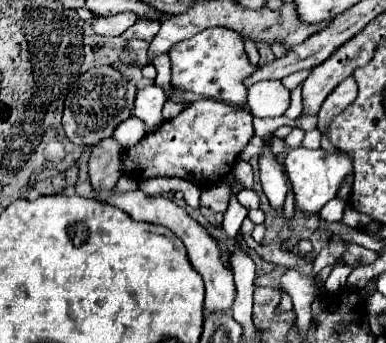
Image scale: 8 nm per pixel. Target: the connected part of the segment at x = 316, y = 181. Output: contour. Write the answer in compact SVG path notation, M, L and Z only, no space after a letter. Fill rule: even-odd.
M303 146L297 150L291 150L287 154L285 170L287 170L287 176L289 176L293 192L295 192L295 206L307 214L317 214L331 198L337 196L345 178L353 174L351 154L339 152L339 150L327 152L323 148L311 150L311 148L303 148Z

